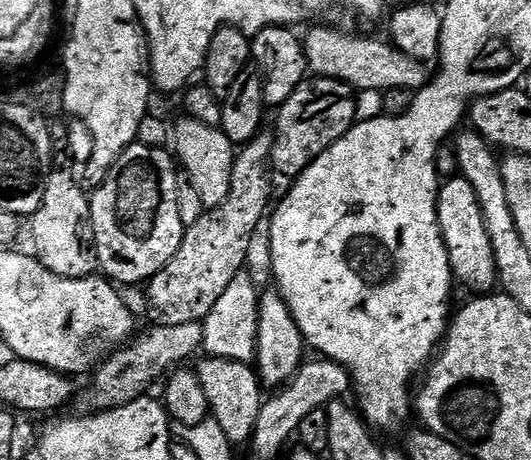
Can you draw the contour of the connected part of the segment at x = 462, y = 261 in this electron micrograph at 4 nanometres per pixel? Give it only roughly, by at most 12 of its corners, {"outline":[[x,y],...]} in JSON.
{"outline":[[475,188],[437,191],[437,223],[454,279],[497,286],[495,252]]}

